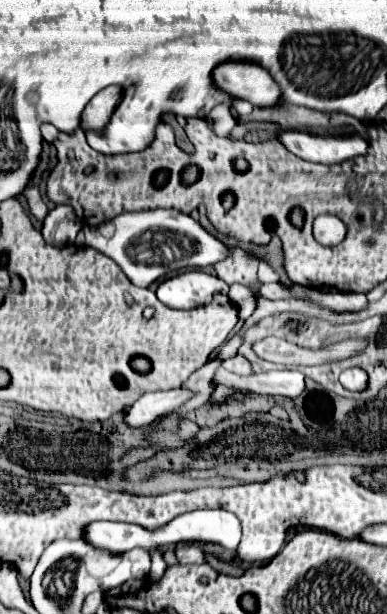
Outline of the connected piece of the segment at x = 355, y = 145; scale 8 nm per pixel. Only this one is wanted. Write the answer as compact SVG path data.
M288 130L280 133L279 140L294 155L306 161L326 165L358 157L368 149L368 143L360 133L316 138L308 136L304 131Z

